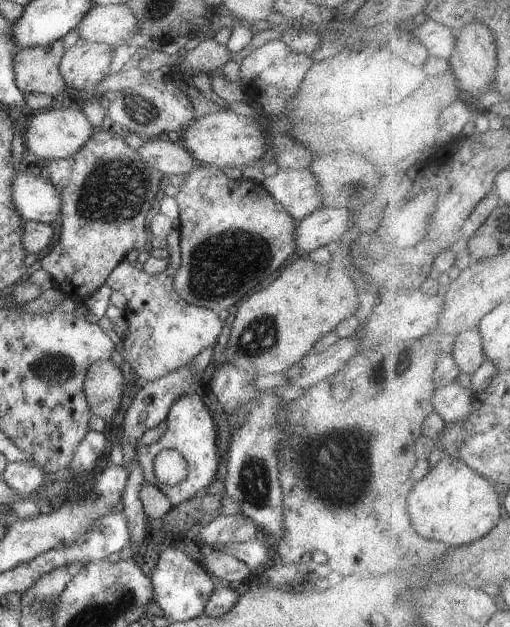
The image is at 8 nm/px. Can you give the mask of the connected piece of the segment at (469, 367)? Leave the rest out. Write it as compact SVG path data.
M474 328L458 335L452 353L460 364L462 371L473 376L489 359L484 336L480 328Z

